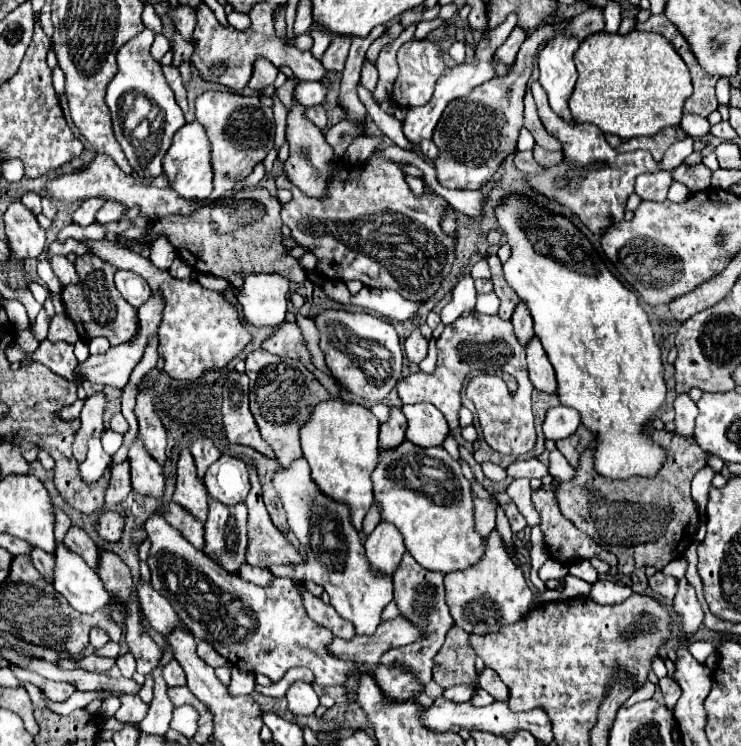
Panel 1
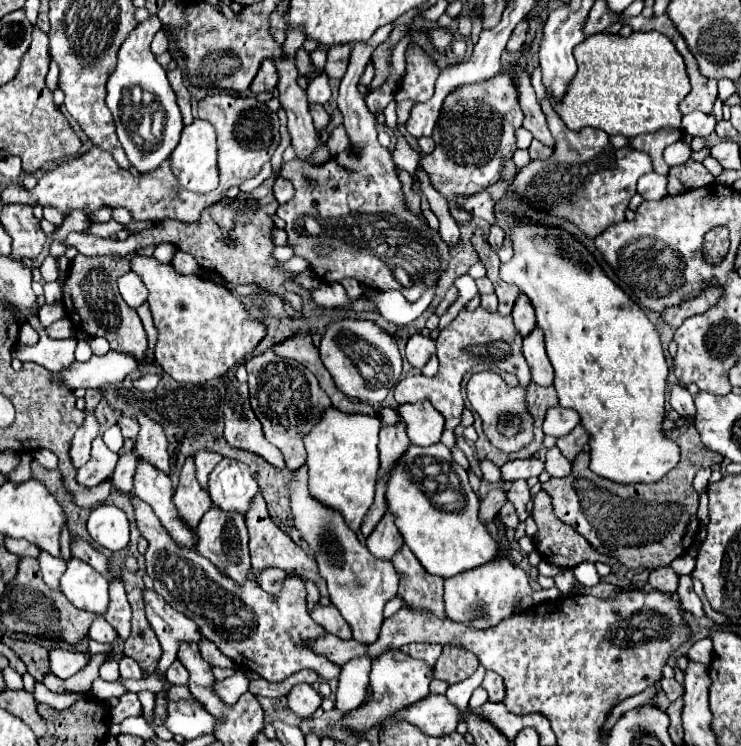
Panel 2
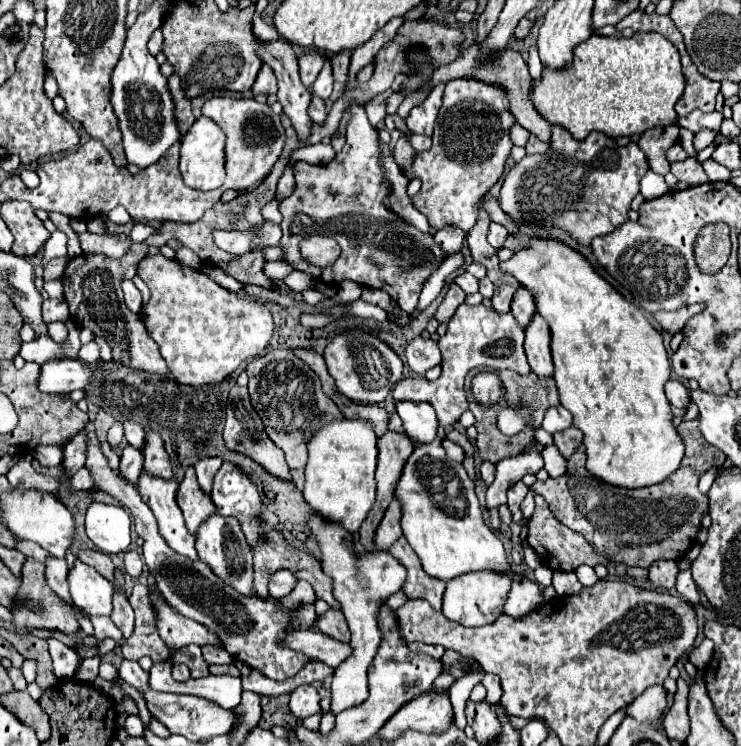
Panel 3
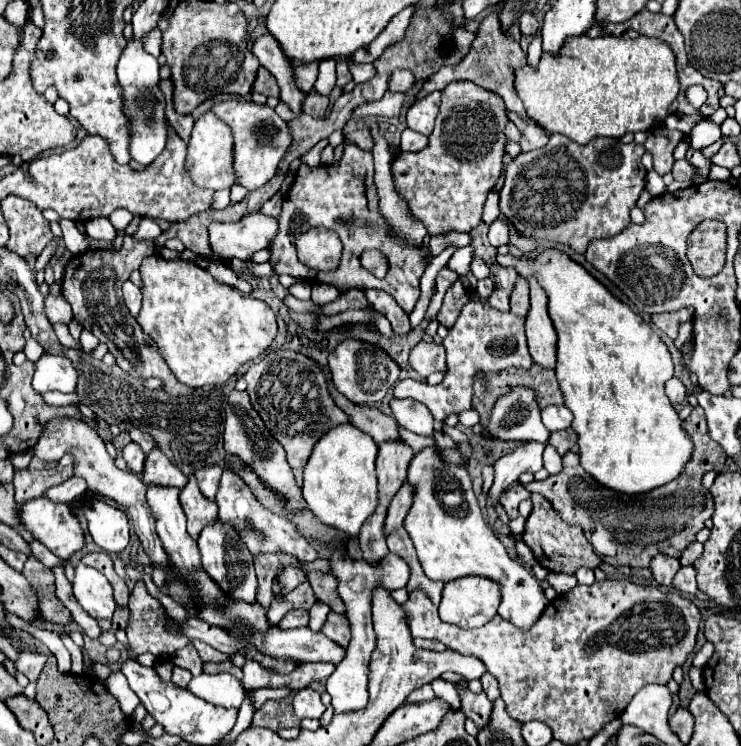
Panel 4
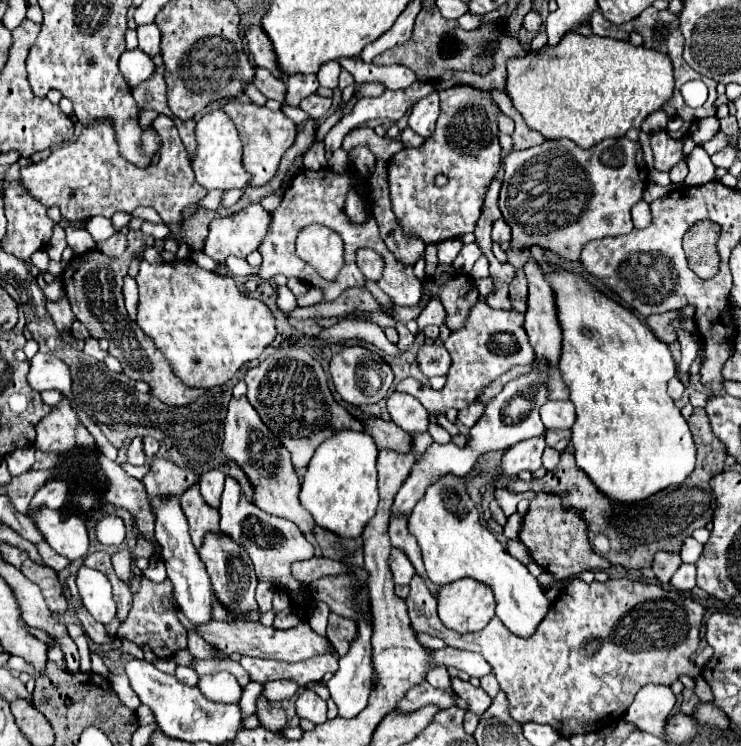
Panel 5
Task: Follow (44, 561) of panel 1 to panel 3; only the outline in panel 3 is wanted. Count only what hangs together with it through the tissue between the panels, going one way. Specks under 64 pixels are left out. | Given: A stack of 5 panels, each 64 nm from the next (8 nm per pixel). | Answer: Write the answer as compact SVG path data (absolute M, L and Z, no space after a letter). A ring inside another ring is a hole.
M50 558L50 560L46 562L46 580L48 580L48 586L56 592L56 596L58 596L60 600L64 600L64 602L70 604L72 608L76 608L74 602L72 602L72 598L70 598L70 588L68 588L66 576L68 576L66 560Z

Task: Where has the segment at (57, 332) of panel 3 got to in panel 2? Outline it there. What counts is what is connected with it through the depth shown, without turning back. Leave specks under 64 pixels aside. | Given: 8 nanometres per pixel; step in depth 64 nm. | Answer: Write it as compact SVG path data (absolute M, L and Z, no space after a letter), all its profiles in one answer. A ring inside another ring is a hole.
M68 318L64 320L58 320L54 324L50 324L50 330L48 330L50 338L56 338L56 340L62 340L62 338L68 338L74 334L74 328L72 328L72 322Z

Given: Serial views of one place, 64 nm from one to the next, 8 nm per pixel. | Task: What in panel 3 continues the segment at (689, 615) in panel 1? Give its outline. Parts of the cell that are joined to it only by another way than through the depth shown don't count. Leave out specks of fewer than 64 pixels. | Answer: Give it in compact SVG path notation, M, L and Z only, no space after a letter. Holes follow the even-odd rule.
M684 570L678 574L678 580L676 580L676 590L680 596L684 596L688 602L692 604L698 604L700 596L698 596L698 590L696 590L696 582L690 574L690 570Z

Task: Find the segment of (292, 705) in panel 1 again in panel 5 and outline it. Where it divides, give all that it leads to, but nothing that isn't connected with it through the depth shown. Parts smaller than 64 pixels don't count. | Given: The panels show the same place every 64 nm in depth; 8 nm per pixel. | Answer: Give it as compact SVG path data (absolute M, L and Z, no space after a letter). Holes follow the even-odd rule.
M304 688L296 700L296 712L300 718L306 718L314 724L322 724L322 722L326 722L328 708L326 708L326 702L318 694Z

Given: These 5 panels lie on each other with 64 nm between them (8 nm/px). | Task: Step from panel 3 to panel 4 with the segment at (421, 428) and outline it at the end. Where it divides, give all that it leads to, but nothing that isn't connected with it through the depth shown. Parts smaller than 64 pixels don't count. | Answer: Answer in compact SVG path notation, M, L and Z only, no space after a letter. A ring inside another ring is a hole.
M392 398L390 410L402 428L406 428L414 434L432 436L434 420L432 420L432 414L428 412L428 408L424 408L424 404L416 402L412 398Z

